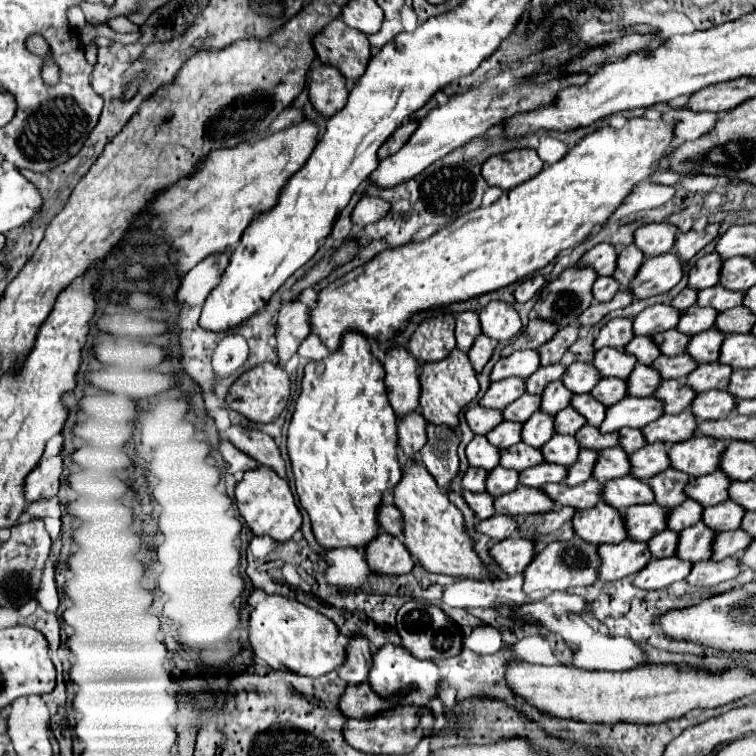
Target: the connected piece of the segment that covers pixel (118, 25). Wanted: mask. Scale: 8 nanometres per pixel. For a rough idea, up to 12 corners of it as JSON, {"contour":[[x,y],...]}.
{"contour":[[125,17],[108,20],[108,25],[117,33],[136,32],[136,25]]}

